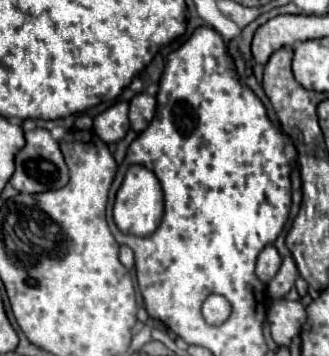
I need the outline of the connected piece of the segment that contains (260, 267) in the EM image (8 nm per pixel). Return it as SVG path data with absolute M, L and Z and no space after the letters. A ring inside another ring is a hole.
M273 245L265 247L265 249L259 253L259 257L257 257L257 267L255 267L257 279L259 279L263 285L267 285L267 283L273 279L273 275L277 275L279 265L281 265L281 257L279 257L277 249L275 249Z

